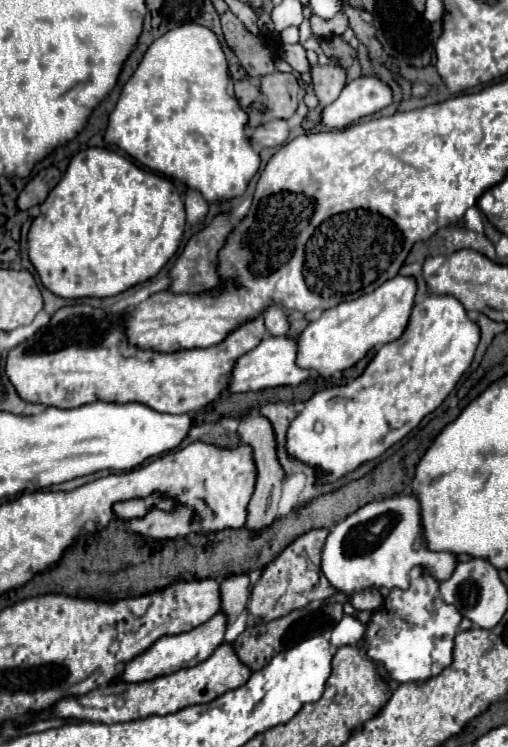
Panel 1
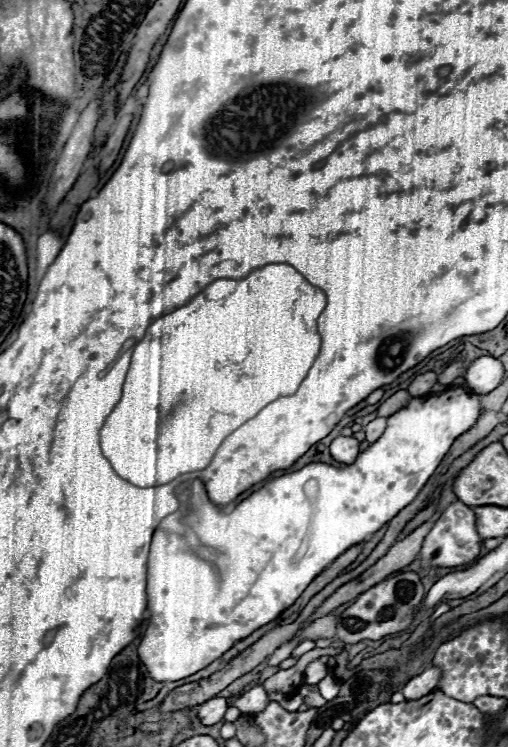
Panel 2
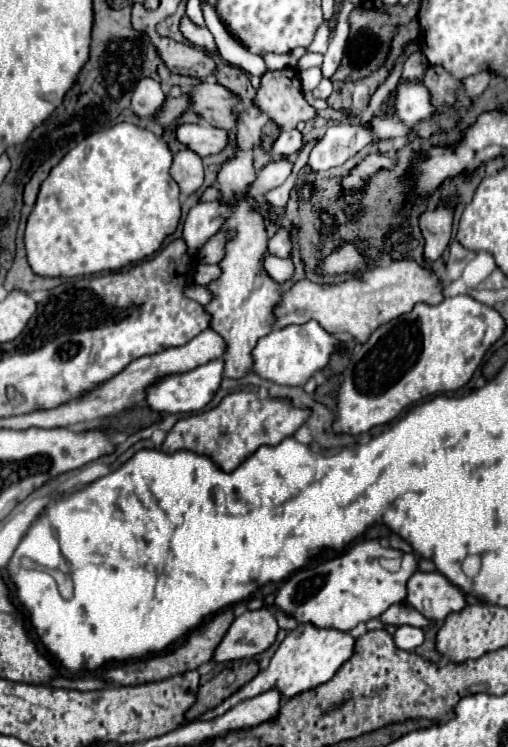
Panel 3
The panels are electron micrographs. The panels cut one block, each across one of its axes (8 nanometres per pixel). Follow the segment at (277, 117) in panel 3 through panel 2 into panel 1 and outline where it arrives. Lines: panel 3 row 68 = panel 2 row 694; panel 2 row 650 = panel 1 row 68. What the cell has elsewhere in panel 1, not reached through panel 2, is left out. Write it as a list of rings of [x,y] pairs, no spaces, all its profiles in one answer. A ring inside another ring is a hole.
[[[310,64],[310,76],[320,106],[328,106],[342,92],[346,84],[346,72],[340,66]]]

